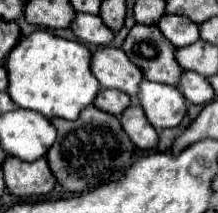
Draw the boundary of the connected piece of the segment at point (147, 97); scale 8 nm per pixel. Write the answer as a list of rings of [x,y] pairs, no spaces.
[[[142,80],[136,98],[148,122],[158,130],[178,126],[186,114],[186,100],[176,86]]]

